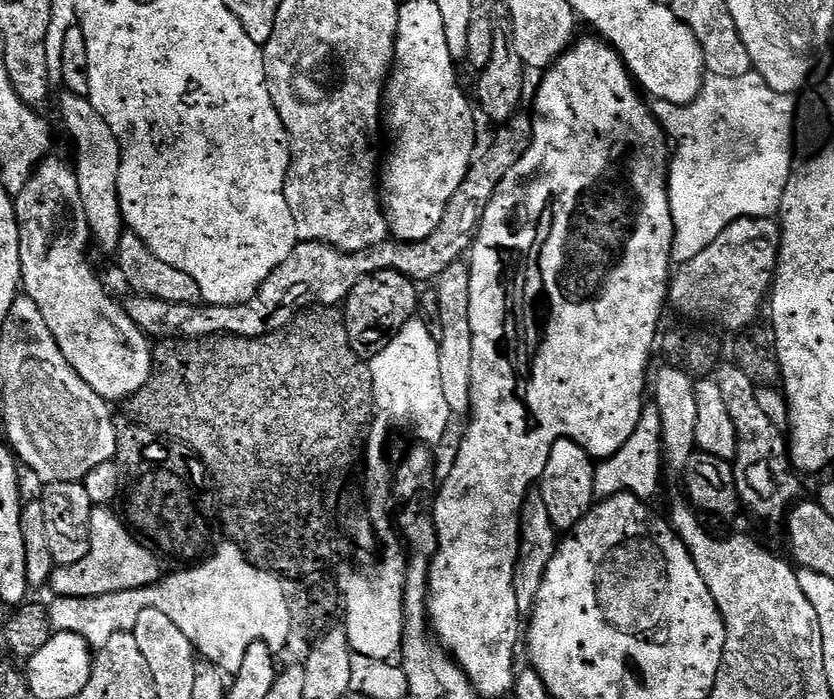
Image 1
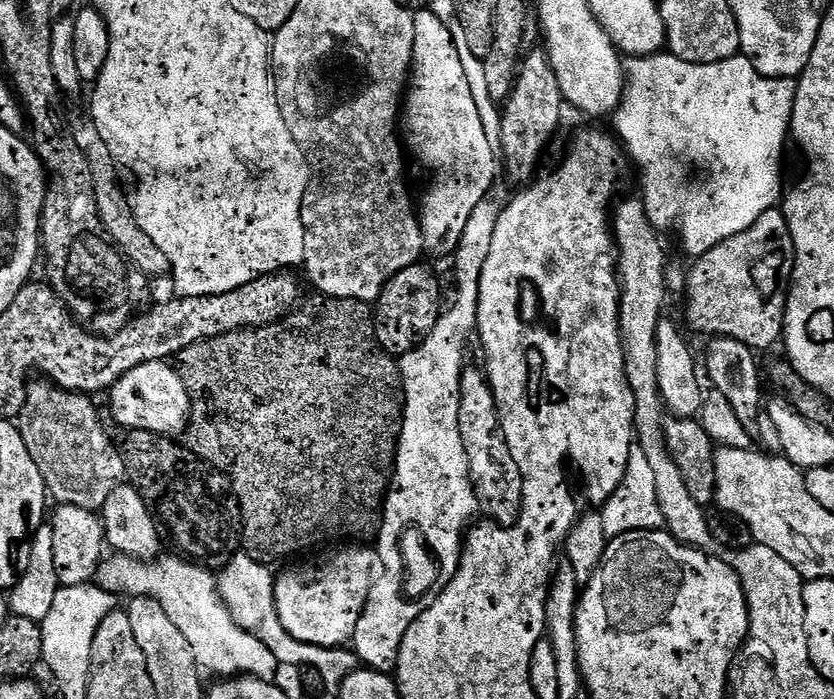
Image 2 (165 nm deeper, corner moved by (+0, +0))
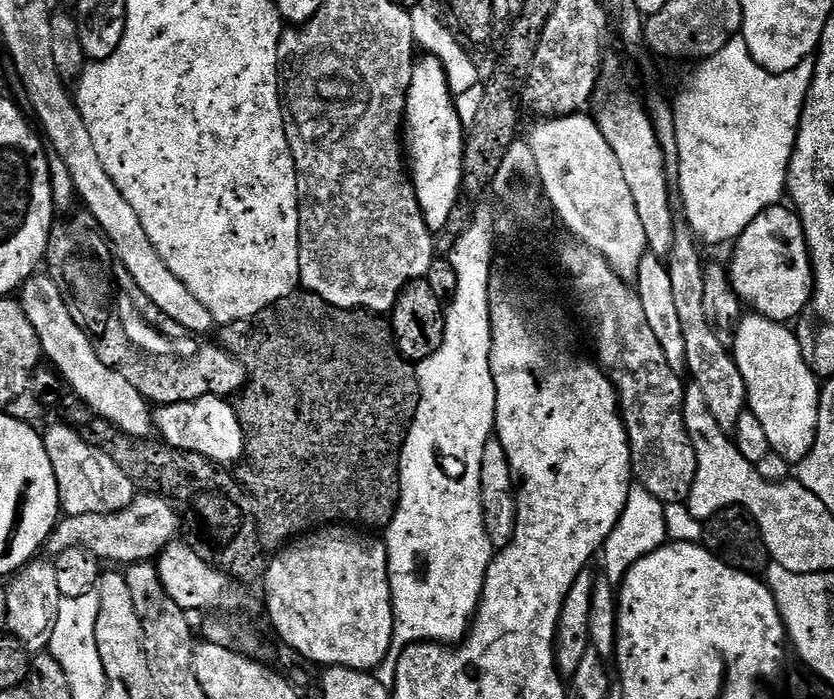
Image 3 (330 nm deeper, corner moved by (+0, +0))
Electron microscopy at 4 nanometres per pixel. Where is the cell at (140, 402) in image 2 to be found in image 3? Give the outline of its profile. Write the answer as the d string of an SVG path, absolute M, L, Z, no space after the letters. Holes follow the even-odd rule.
M209 395L192 403L161 405L153 413L153 425L157 433L162 434L163 443L167 447L177 448L178 451L191 450L194 454L205 456L216 466L232 466L245 459L246 449L244 426L240 422L237 409L228 404L227 399Z

